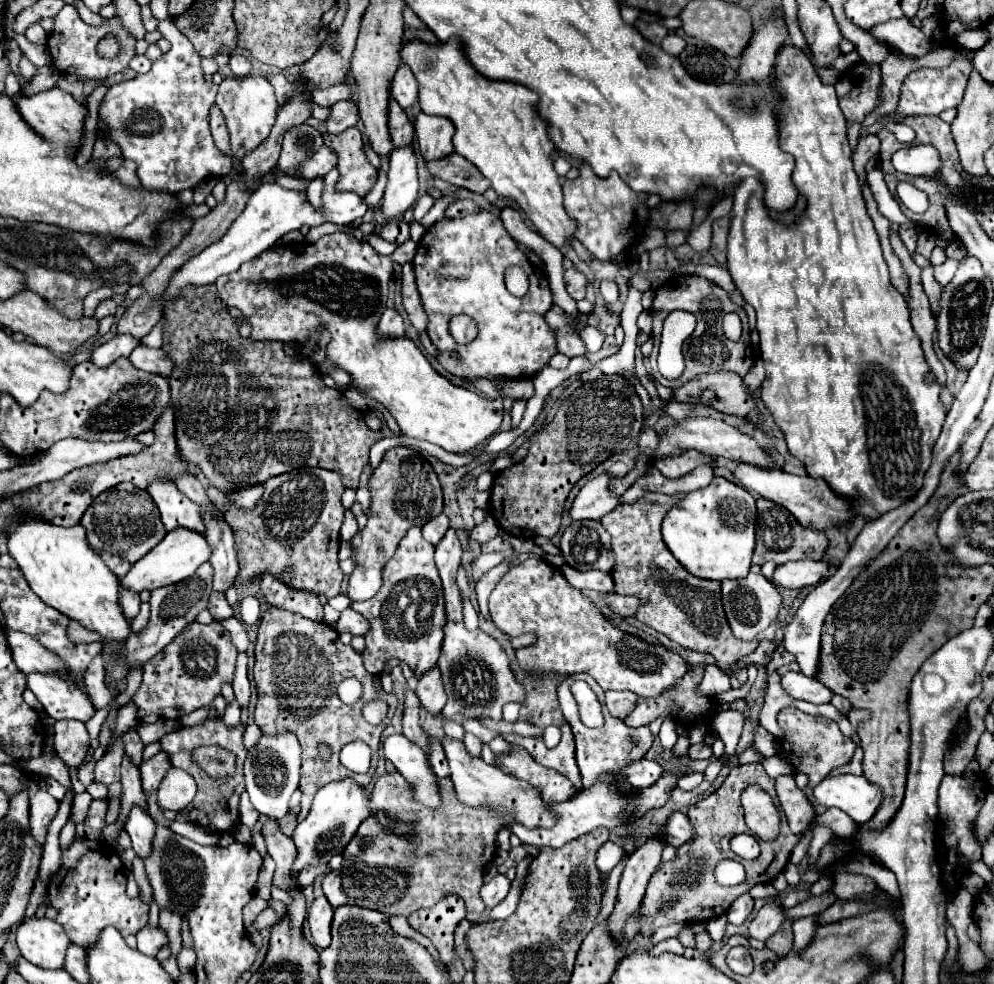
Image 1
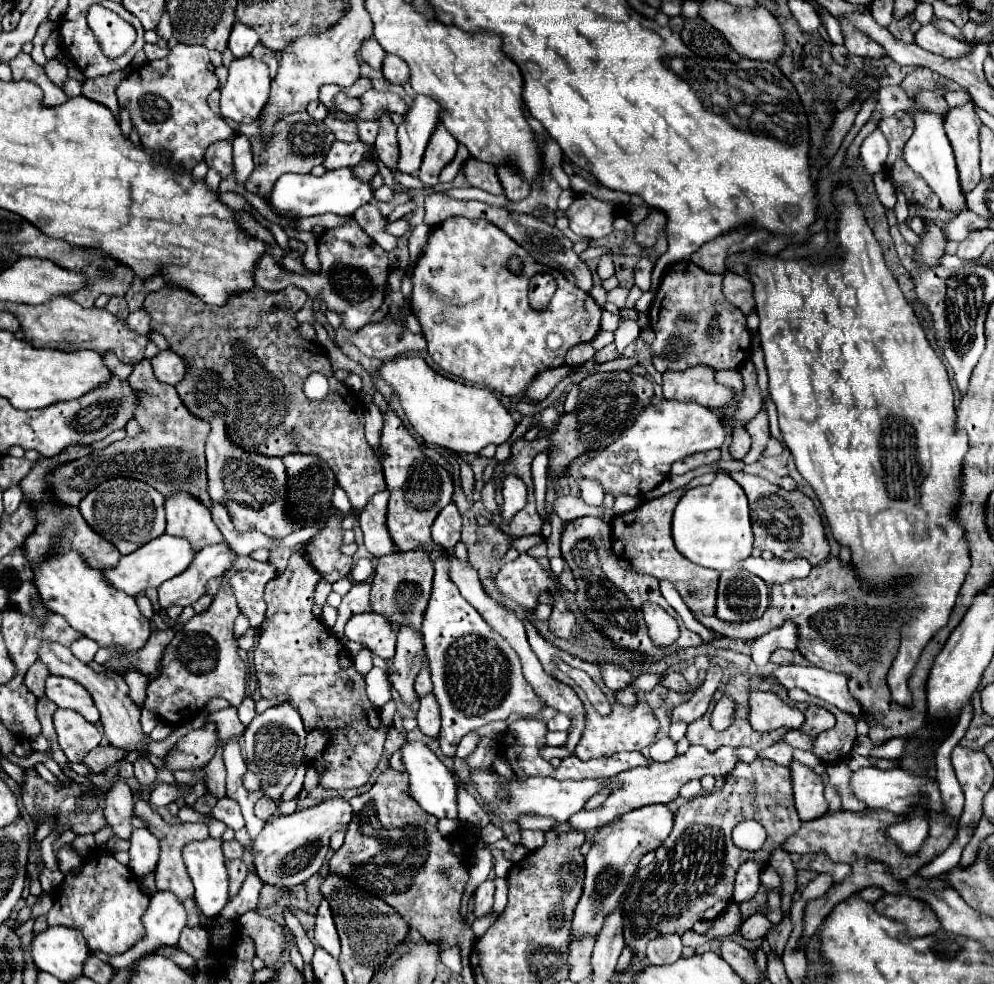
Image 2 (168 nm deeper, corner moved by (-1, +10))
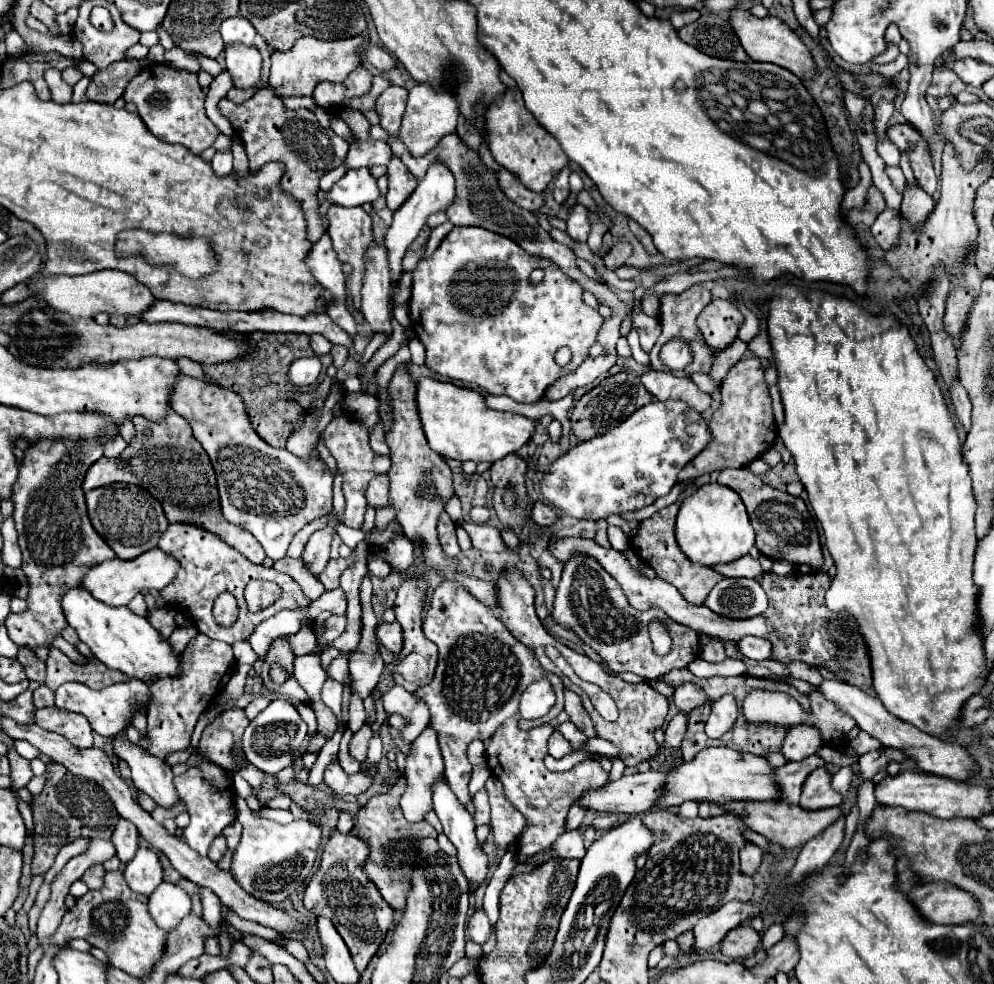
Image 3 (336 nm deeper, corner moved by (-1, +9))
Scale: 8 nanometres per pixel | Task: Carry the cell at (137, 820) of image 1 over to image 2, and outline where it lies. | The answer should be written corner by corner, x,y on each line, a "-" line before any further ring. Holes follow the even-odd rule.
134,830
130,838
130,864
128,868
136,878
144,878
156,870
158,864
158,854
160,854
160,844
152,836
150,830

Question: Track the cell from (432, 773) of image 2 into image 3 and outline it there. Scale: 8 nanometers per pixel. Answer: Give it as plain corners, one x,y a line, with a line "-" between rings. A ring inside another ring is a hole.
444,777
436,779
436,783
432,785
432,807
434,807
434,813
438,815
442,827
444,827
444,835
456,845
458,849
458,863
468,879
468,883
474,883
474,885
480,885
486,881
486,871
488,871
488,859
484,855
482,849
478,849
478,839
474,835
474,819
472,815
464,809
464,805
456,799
456,795
452,795
452,789
448,787
448,783
444,783

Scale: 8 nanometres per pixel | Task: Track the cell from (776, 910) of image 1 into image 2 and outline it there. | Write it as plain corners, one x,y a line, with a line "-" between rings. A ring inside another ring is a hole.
754,914
754,916
750,916
748,920
742,922
740,934
744,938
748,938
748,940
758,940
758,938
764,938
764,934
766,934
768,928
770,928
768,918
764,914

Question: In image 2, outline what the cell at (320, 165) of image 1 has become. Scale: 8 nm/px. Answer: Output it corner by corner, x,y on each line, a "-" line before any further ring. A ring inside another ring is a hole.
360,140
356,142
334,142
332,144
332,150
328,152
328,158
324,160
324,166
328,170
336,170
336,168
354,168
358,166
362,160
372,160
374,158
374,146
370,144
364,144

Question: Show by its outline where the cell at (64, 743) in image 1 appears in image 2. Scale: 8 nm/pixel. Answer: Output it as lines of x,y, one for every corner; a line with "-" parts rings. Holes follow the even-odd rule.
58,708
54,712
54,728
58,732
60,748
70,762
80,762
102,740
100,730
72,710

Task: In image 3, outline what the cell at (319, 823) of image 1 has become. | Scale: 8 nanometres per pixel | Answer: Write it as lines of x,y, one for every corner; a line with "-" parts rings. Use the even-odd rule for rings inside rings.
242,797
234,801
238,821
242,823
242,839
236,847
230,873
242,885
246,893
252,893
262,901
284,901
290,897
310,875
322,841
322,827
312,819
294,819
288,825
280,825
270,819
256,819

